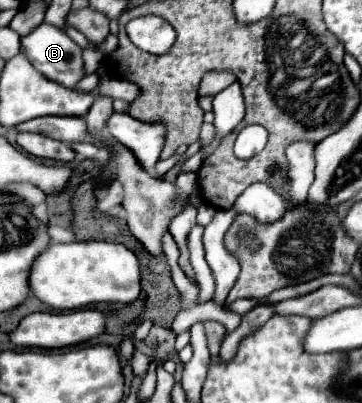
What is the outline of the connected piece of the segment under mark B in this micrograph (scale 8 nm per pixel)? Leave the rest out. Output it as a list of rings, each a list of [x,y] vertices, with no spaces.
[[[42,23],[30,35],[22,37],[22,49],[26,51],[30,63],[34,63],[34,67],[38,67],[38,71],[42,71],[50,81],[58,81],[64,87],[76,89],[78,81],[82,81],[82,77],[86,75],[84,59],[82,59],[82,47],[78,47],[64,33],[64,29],[58,29],[58,27],[52,27],[48,23]]]

